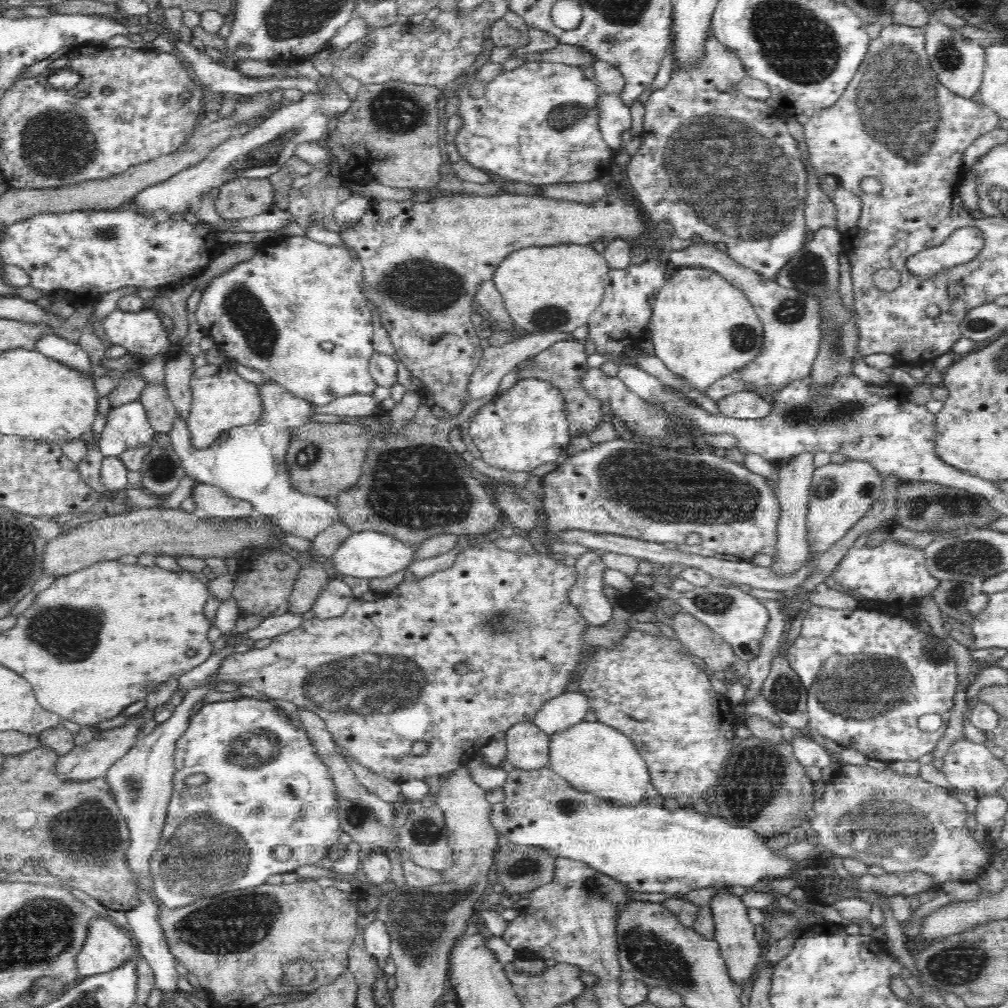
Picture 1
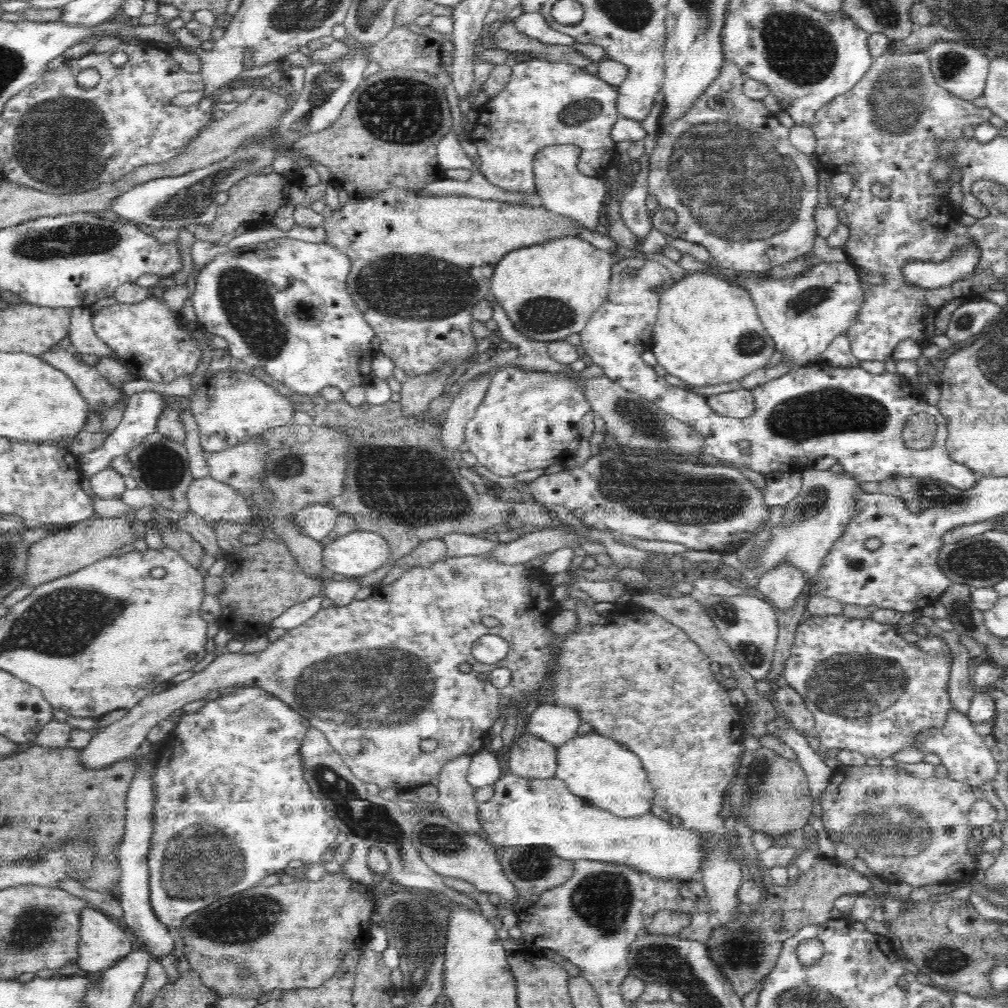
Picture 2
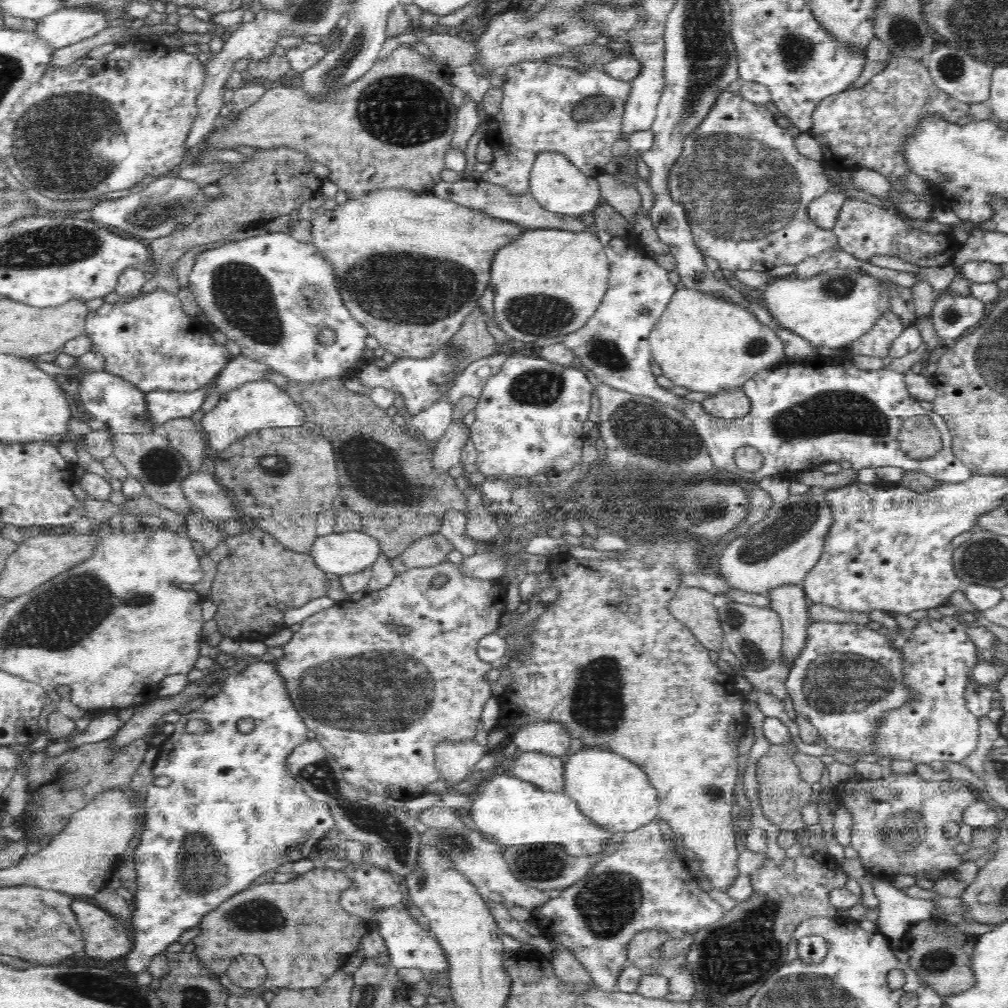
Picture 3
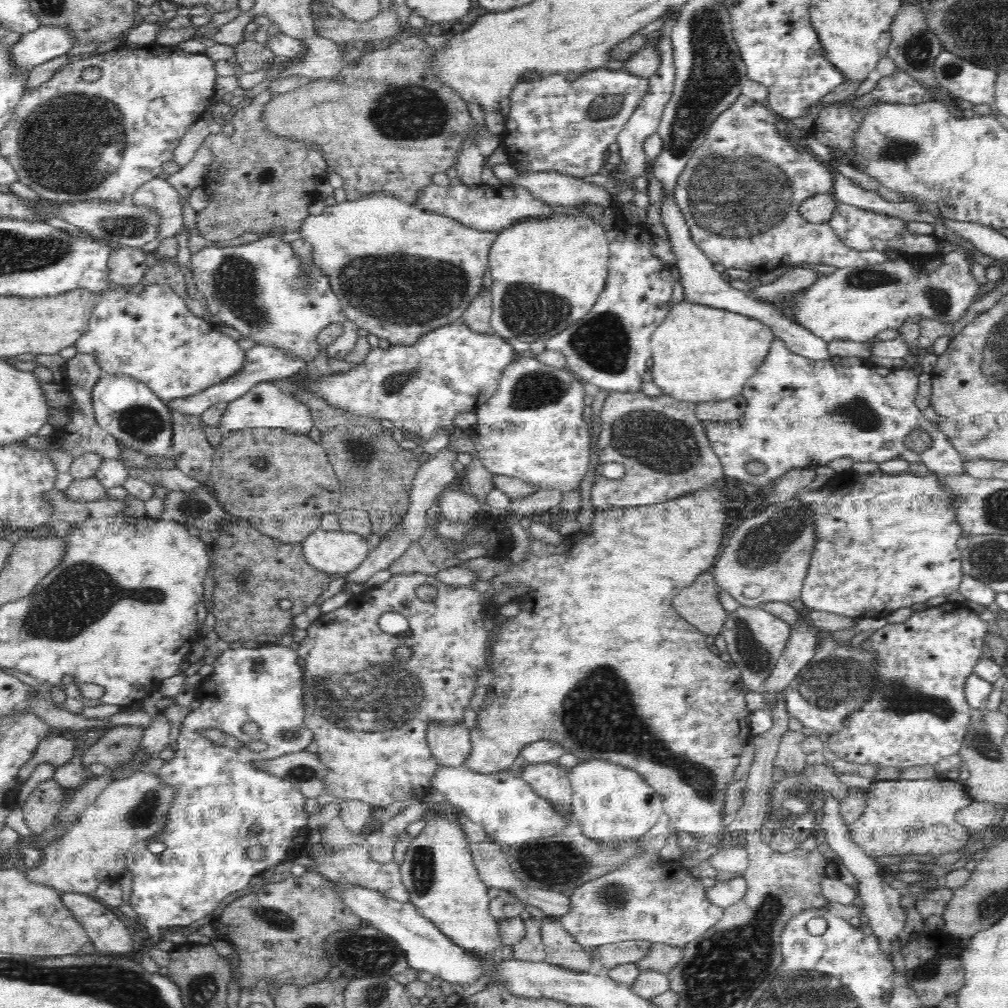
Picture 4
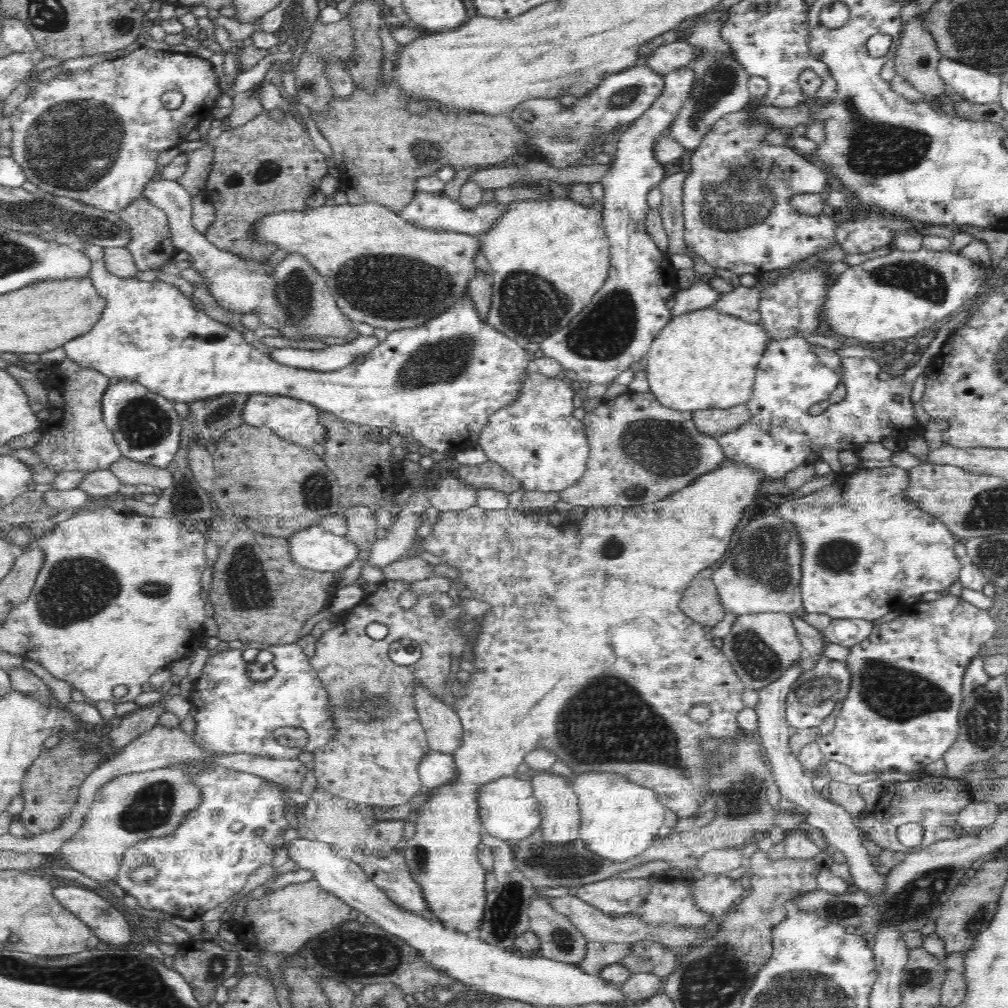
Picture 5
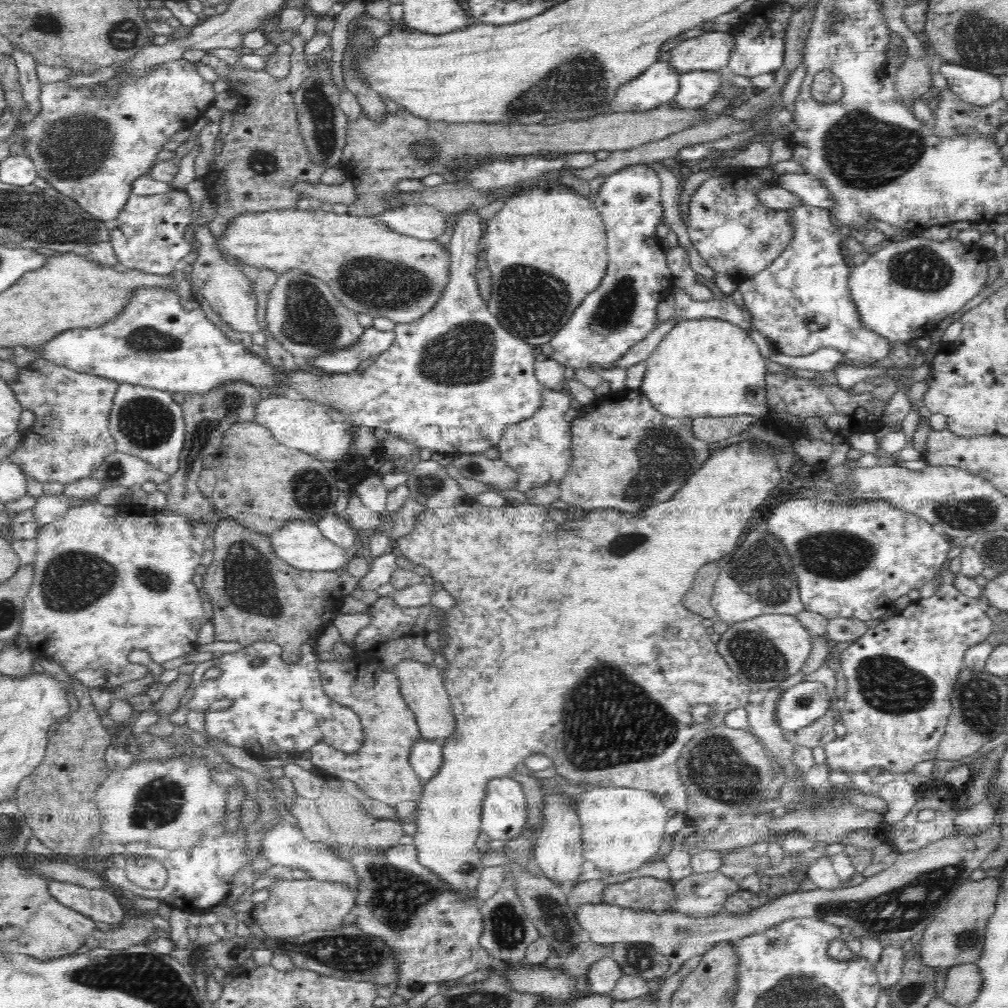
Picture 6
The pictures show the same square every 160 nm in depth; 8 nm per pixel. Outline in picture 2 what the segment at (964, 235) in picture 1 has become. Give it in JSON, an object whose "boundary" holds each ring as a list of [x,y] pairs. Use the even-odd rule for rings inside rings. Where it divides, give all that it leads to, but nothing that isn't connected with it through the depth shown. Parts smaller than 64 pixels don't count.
{"boundary":[[[966,244],[956,250],[952,258],[942,262],[916,260],[904,266],[902,273],[910,284],[926,289],[941,288],[974,276],[978,263],[979,250],[971,244]]]}

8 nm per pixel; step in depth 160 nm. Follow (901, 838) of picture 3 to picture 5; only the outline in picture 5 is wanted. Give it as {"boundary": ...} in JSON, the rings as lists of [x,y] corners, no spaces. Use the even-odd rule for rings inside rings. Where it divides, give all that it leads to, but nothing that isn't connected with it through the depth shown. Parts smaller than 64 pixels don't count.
{"boundary":[[[921,775],[919,779],[910,779],[907,782],[892,781],[884,784],[884,792],[880,796],[876,806],[867,814],[864,820],[859,819],[856,826],[864,832],[862,836],[867,836],[875,845],[883,850],[893,852],[916,852],[923,850],[940,842],[940,840],[956,840],[965,834],[962,827],[957,823],[957,814],[967,804],[958,804],[966,800],[966,786],[968,782],[964,779],[952,777],[936,778],[936,776]],[[960,782],[964,782],[964,790],[960,792]],[[962,796],[962,798],[960,798]],[[944,802],[944,804],[942,804]],[[914,822],[922,825],[924,829],[924,839],[916,848],[908,849],[900,844],[898,840],[898,828],[900,825]]]}

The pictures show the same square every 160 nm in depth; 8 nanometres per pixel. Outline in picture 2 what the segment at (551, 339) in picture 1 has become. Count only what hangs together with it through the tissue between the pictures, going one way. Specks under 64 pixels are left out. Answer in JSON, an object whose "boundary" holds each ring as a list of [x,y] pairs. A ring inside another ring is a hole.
{"boundary":[[[500,365],[492,369],[489,374],[480,374],[480,376],[466,382],[461,388],[459,396],[449,408],[445,424],[441,426],[440,440],[447,450],[460,450],[460,452],[469,450],[469,446],[464,441],[466,426],[468,422],[472,421],[476,407],[482,403],[484,396],[486,396],[492,373],[496,372],[498,368],[504,368],[504,366],[508,365]]]}

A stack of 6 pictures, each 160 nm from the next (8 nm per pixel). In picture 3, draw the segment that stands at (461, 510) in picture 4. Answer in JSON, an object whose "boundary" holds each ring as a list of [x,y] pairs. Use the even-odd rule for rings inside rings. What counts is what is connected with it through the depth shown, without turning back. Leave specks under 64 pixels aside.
{"boundary":[[[448,509],[442,517],[439,533],[464,556],[472,556],[483,548],[479,542],[466,533],[467,514],[458,509]]]}

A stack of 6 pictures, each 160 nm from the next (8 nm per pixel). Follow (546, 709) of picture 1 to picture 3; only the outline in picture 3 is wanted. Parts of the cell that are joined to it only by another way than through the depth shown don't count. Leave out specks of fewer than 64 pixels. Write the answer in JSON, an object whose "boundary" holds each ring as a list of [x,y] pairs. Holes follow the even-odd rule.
{"boundary":[[[540,720],[520,728],[515,733],[513,742],[518,752],[543,752],[550,756],[564,756],[571,740],[559,722]]]}

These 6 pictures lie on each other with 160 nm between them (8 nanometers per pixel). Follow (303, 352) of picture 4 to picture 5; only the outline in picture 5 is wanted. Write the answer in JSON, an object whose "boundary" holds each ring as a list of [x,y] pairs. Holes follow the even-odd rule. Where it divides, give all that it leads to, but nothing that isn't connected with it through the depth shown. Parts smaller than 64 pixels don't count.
{"boundary":[[[159,179],[148,182],[142,191],[154,206],[161,208],[167,214],[172,242],[178,250],[188,252],[193,259],[191,264],[206,281],[208,281],[208,292],[214,297],[222,309],[233,312],[239,317],[246,313],[255,311],[261,325],[279,328],[287,323],[287,314],[280,306],[275,295],[276,283],[272,277],[274,267],[268,267],[266,261],[244,260],[231,252],[220,250],[214,246],[203,234],[200,234],[191,223],[193,213],[190,193],[178,184],[178,181]]]}

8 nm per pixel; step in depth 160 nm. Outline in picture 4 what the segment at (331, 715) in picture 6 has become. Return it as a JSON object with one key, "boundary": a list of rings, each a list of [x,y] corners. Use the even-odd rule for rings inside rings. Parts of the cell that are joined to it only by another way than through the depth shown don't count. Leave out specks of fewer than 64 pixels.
{"boundary":[[[246,644],[243,647],[228,649],[223,653],[217,654],[217,659],[213,664],[211,664],[213,668],[212,674],[205,677],[198,684],[200,685],[198,690],[202,690],[202,692],[204,692],[202,701],[195,704],[183,720],[183,724],[179,730],[179,736],[175,743],[177,749],[175,751],[170,751],[170,753],[166,755],[166,763],[164,763],[161,769],[158,771],[160,779],[162,779],[164,783],[168,783],[168,785],[176,789],[176,796],[174,796],[172,806],[170,806],[170,810],[168,810],[168,824],[166,824],[164,830],[160,832],[160,834],[156,834],[154,837],[140,841],[133,845],[127,851],[125,857],[125,869],[128,870],[128,873],[131,873],[134,876],[132,878],[132,894],[130,894],[131,898],[127,902],[138,914],[137,922],[146,927],[149,936],[159,938],[168,937],[164,935],[164,932],[166,932],[167,928],[172,926],[190,928],[190,924],[192,924],[192,922],[196,922],[196,920],[200,920],[200,918],[204,918],[216,910],[224,898],[230,896],[230,894],[234,894],[234,892],[238,892],[238,890],[242,890],[242,888],[248,887],[248,883],[250,883],[255,875],[261,874],[263,871],[272,866],[277,866],[278,864],[287,861],[293,861],[294,859],[306,854],[306,848],[308,846],[308,834],[310,834],[308,833],[308,822],[310,820],[314,820],[314,818],[306,812],[306,809],[304,809],[307,797],[305,797],[300,790],[298,790],[298,788],[292,786],[289,782],[285,782],[283,778],[274,776],[273,774],[268,774],[268,772],[264,772],[263,770],[255,767],[256,761],[275,759],[290,753],[302,752],[302,750],[306,750],[306,748],[308,748],[308,744],[312,742],[312,731],[308,730],[304,723],[304,720],[306,720],[304,699],[302,699],[302,688],[304,688],[304,685],[302,685],[302,666],[298,664],[298,660],[300,660],[298,653],[290,649],[288,646],[270,644],[262,647],[258,646],[257,648],[250,648]],[[258,667],[262,667],[262,669],[264,669],[262,674],[255,672]],[[248,722],[256,722],[256,724],[259,726],[258,731],[254,732],[254,734],[247,734],[246,732],[243,732],[242,726],[244,726],[244,724],[248,724]],[[214,728],[222,730],[222,732],[226,732],[226,734],[230,734],[230,736],[234,736],[234,738],[236,738],[236,740],[240,740],[242,744],[248,744],[248,742],[252,742],[252,740],[262,740],[262,742],[266,742],[268,746],[265,750],[260,752],[254,752],[254,750],[250,750],[250,748],[245,745],[242,745],[239,749],[218,746],[212,742],[212,739],[207,738],[204,736],[204,734],[200,733],[200,730],[214,730]],[[282,732],[295,732],[296,735],[293,739],[286,739],[286,737],[281,735]],[[254,824],[260,824],[262,832],[256,835],[251,834],[250,828],[252,828]],[[154,842],[164,843],[166,845],[166,850],[164,850],[162,854],[152,854],[152,852],[148,851],[148,845]],[[256,845],[263,846],[266,850],[266,858],[262,861],[254,861],[246,858],[246,856],[248,856],[247,849]]]}

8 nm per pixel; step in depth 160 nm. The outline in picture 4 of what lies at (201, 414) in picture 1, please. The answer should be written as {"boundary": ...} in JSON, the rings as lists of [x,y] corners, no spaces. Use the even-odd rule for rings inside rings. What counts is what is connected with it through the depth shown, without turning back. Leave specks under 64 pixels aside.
{"boundary":[[[266,382],[256,384],[247,394],[228,403],[220,418],[220,424],[220,428],[224,427],[230,432],[268,428],[288,430],[296,435],[308,435],[313,427],[313,419],[306,405],[278,389],[274,382]]]}

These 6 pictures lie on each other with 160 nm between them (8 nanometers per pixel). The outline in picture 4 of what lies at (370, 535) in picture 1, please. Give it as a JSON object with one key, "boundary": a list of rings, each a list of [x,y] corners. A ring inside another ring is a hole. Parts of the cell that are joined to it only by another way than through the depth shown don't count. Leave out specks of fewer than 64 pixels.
{"boundary":[[[321,528],[304,537],[300,545],[308,564],[333,577],[358,568],[372,548],[359,534]]]}

